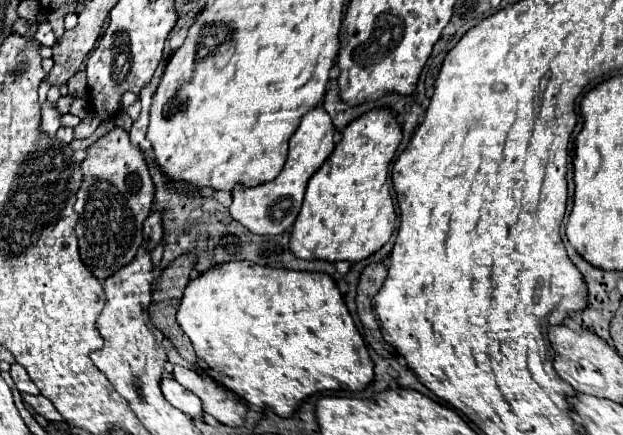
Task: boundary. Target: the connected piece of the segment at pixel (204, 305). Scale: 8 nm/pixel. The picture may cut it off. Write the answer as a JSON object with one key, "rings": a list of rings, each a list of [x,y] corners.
{"rings":[[[226,262],[222,266],[214,266],[208,272],[200,274],[196,280],[190,280],[184,296],[180,300],[180,308],[178,308],[178,324],[182,326],[184,334],[190,338],[196,356],[200,358],[200,362],[204,364],[206,372],[210,378],[222,382],[224,388],[230,388],[234,394],[238,394],[242,400],[246,400],[248,404],[254,406],[268,406],[274,414],[286,418],[292,416],[294,408],[308,396],[316,394],[316,392],[324,392],[324,390],[340,390],[340,388],[348,388],[352,392],[364,390],[372,378],[374,378],[374,364],[370,360],[368,348],[362,340],[362,336],[358,334],[354,320],[342,300],[342,294],[338,290],[338,286],[334,284],[334,280],[324,274],[324,272],[292,272],[292,270],[278,270],[278,268],[264,268],[258,264],[250,264],[250,262]]]}

